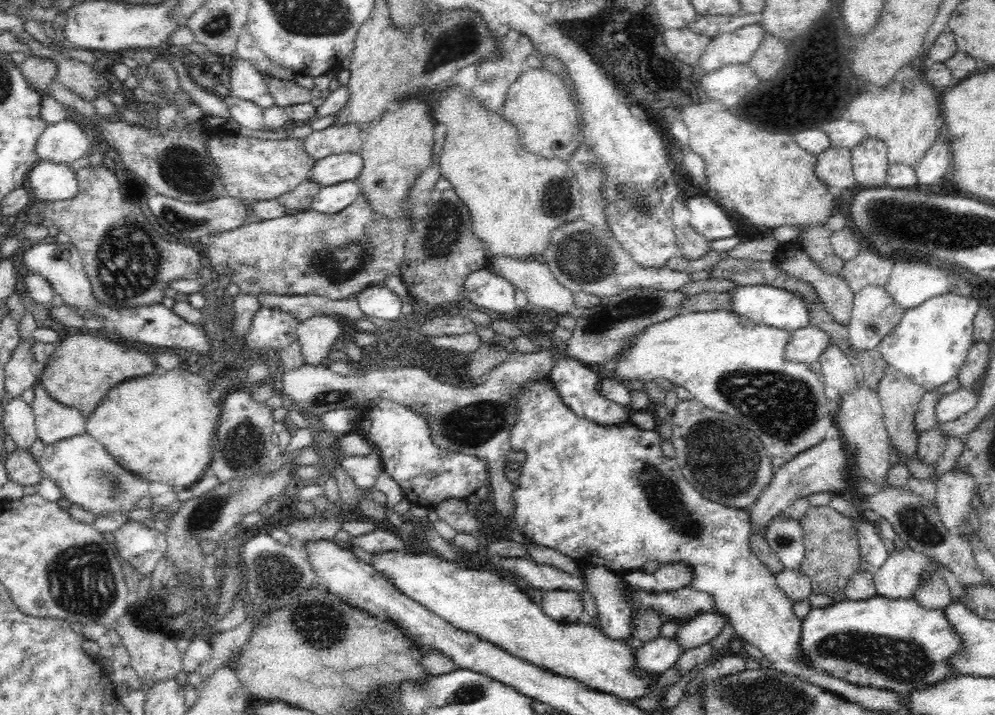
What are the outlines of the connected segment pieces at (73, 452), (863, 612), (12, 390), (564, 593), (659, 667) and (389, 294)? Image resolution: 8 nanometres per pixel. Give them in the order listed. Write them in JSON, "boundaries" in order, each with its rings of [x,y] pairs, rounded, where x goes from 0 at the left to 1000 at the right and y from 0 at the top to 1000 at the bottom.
{"boundaries":[[[[84,606],[58,618],[47,621],[39,642],[44,669],[60,680],[60,694],[68,697],[71,705],[78,705],[95,719],[106,716],[127,717],[136,713],[136,705],[143,695],[152,695],[152,676],[127,657],[93,610]]],[[[882,832],[870,839],[848,838],[835,846],[818,849],[806,867],[804,887],[804,908],[814,933],[861,959],[896,965],[906,973],[963,947],[963,936],[953,933],[951,923],[967,906],[967,891],[961,885],[959,874],[955,874],[951,852],[929,850],[917,836],[897,838]]],[[[30,471],[30,476],[22,478],[13,495],[12,501],[7,506],[5,515],[4,544],[6,544],[6,554],[8,557],[20,555],[21,551],[33,540],[38,531],[32,522],[32,512],[34,512],[34,502],[32,502],[32,484],[37,477]]],[[[576,825],[546,827],[544,849],[555,867],[569,871],[581,871],[587,856],[584,829]]],[[[661,891],[638,908],[639,930],[653,944],[663,944],[679,929],[681,917],[688,909],[677,891]]],[[[384,397],[368,401],[358,415],[360,415],[365,439],[388,449],[405,443],[405,438],[402,435],[404,434],[402,415]]]]}

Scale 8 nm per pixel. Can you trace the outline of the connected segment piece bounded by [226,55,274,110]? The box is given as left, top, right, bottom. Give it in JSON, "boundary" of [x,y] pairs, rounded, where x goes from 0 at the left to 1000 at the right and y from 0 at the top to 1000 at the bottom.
{"boundary":[[[237,77],[228,84],[232,133],[256,143],[261,151],[267,154],[275,147],[274,134],[266,116],[266,105]]]}

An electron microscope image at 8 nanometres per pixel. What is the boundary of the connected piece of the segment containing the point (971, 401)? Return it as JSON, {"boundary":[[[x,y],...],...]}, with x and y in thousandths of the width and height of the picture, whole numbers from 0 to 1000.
{"boundary":[[[977,543],[961,544],[955,551],[951,551],[943,559],[941,565],[941,587],[949,592],[956,587],[963,587],[983,565],[983,548]]]}

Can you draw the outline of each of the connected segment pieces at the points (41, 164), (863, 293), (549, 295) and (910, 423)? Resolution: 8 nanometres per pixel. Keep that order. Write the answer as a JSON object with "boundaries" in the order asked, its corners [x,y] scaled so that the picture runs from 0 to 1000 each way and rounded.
{"boundaries":[[[[40,222],[27,243],[36,284],[70,280],[78,271],[76,241],[69,229]]],[[[880,399],[867,400],[862,408],[857,410],[857,431],[854,453],[851,456],[854,487],[860,495],[869,490],[876,490],[890,471],[893,470],[905,453],[907,439],[911,429],[896,421],[890,401]]],[[[492,355],[490,376],[527,407],[533,431],[551,431],[562,441],[576,438],[578,427],[576,408],[559,393],[555,378],[547,366],[528,366],[522,359]]],[[[892,510],[880,544],[884,565],[887,571],[887,589],[891,599],[893,613],[897,624],[911,635],[913,641],[923,641],[923,606],[919,600],[919,585],[923,573],[925,558],[930,550],[930,544],[917,534],[898,513]]]]}

